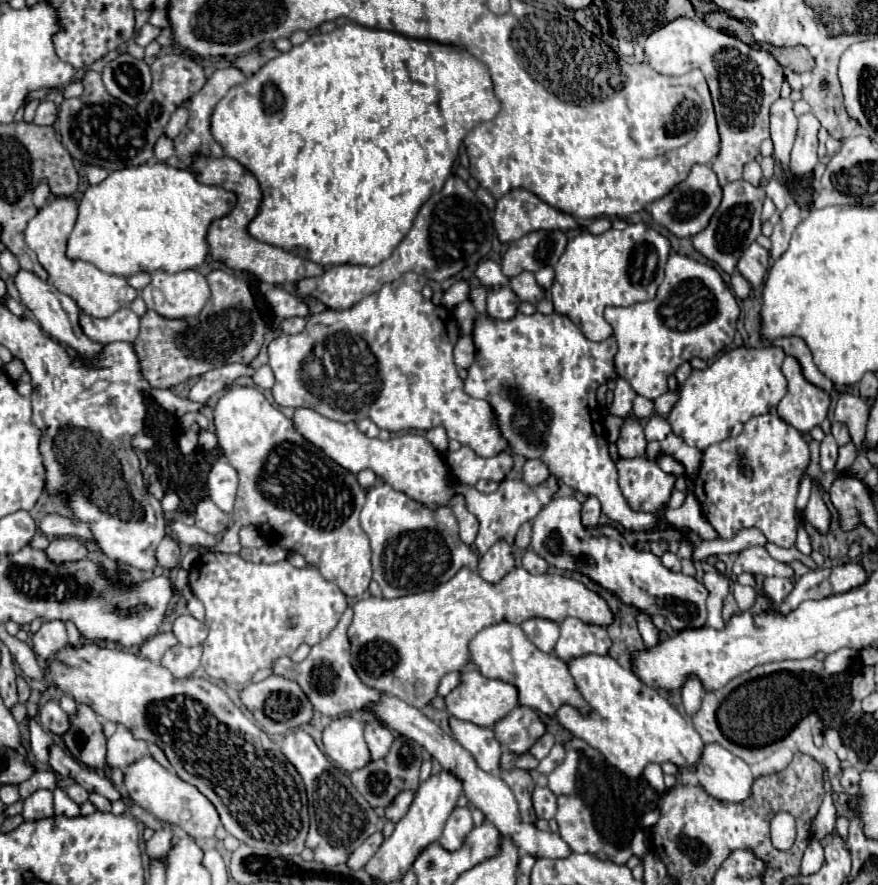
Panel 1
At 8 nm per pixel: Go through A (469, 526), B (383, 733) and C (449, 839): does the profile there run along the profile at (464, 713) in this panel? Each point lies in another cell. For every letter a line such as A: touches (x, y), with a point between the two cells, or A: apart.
A: apart
B: apart
C: apart

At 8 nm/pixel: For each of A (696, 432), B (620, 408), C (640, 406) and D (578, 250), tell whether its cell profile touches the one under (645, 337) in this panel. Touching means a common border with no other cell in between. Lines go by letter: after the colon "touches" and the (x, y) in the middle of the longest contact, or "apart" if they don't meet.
A: touches (718, 354)
B: touches (629, 384)
C: touches (645, 397)
D: touches (637, 301)

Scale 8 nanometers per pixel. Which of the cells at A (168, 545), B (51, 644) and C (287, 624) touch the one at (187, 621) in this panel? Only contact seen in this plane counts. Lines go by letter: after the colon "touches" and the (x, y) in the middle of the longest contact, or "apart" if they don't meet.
A: apart
B: apart
C: touches (208, 631)

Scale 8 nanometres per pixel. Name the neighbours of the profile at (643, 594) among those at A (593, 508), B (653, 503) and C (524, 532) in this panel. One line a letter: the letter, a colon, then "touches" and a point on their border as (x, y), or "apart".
A: touches (580, 515)
B: apart
C: touches (531, 534)

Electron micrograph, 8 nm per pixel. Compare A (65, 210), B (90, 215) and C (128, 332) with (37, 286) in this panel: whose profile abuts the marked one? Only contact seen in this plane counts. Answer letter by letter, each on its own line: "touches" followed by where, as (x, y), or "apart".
A: touches (66, 294)
B: apart
C: touches (86, 334)

